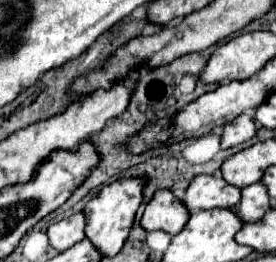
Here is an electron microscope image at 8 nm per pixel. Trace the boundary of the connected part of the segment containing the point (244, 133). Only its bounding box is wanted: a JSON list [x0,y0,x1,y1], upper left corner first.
[220,114,256,150]

